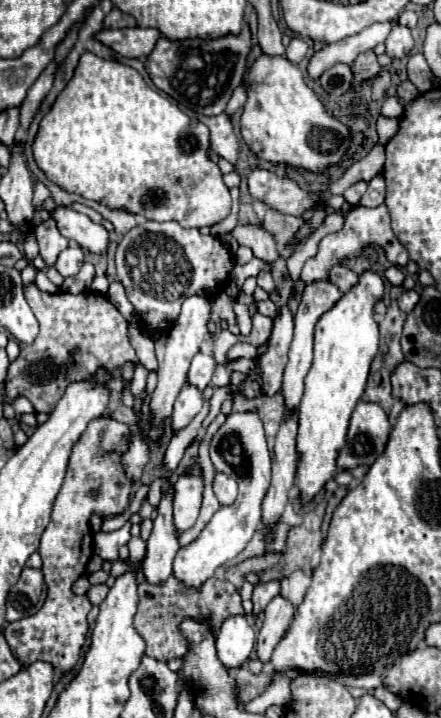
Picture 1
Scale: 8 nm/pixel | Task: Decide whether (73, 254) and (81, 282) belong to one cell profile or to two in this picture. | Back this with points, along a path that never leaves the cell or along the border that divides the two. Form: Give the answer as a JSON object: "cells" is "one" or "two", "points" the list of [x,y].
{"cells":"two","points":[[64,278],[76,276],[76,274],[80,272],[82,266],[87,261]]}

